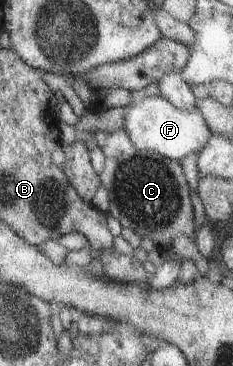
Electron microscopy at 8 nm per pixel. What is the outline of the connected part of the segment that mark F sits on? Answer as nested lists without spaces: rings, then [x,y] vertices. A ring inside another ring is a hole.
[[[134,92],[131,101],[122,108],[122,127],[133,147],[139,150],[153,151],[173,161],[181,161],[181,158],[189,153],[199,153],[211,137],[211,131],[203,117],[197,113],[196,107],[181,111],[162,96],[145,96],[141,92]]]

